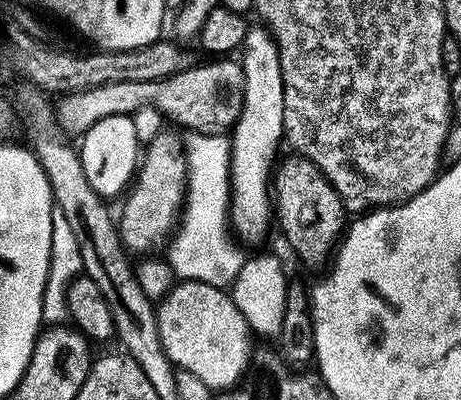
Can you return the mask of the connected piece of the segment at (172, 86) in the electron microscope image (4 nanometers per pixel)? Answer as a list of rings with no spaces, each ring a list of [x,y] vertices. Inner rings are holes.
[[[217,57],[214,63],[190,65],[185,71],[169,75],[159,81],[119,81],[116,85],[103,85],[62,95],[56,100],[57,123],[66,136],[84,135],[95,121],[116,115],[133,116],[139,109],[154,107],[159,109],[166,120],[178,128],[186,127],[186,132],[207,135],[224,135],[232,132],[233,126],[243,113],[245,82],[240,62],[233,57]]]

